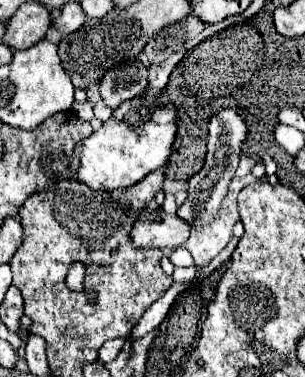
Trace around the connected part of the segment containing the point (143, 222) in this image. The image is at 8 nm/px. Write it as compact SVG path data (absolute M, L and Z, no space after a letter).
M145 208L133 226L133 244L137 248L161 248L175 250L189 238L189 224L185 224L177 214L167 214L163 210Z

